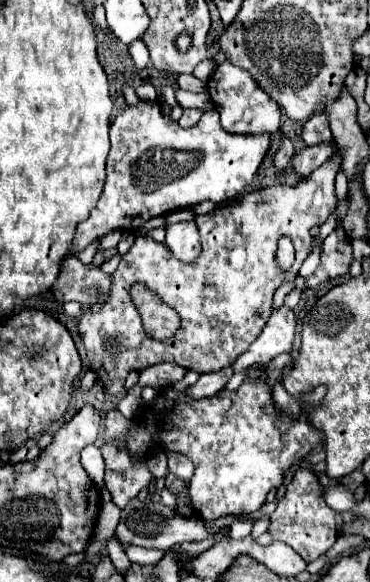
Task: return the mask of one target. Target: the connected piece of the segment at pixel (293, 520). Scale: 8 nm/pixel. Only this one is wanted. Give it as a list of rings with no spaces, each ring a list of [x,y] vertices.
[[[303,467],[295,473],[295,479],[287,487],[285,499],[277,503],[277,509],[271,515],[271,527],[269,527],[271,537],[275,541],[283,541],[291,545],[307,563],[315,561],[337,541],[335,511],[325,503],[323,491],[325,489],[321,487],[317,475],[311,469]]]

